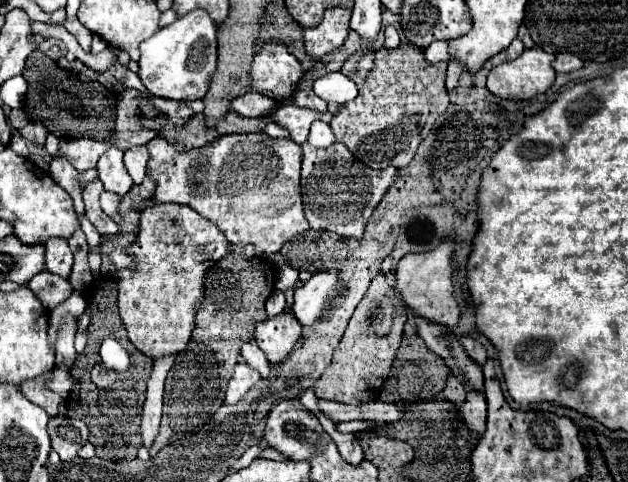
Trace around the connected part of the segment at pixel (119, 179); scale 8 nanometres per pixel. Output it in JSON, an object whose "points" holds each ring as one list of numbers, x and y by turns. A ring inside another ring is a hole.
{"points":[[109,146,109,150,99,158,99,180,103,182,105,190,125,196,133,186,131,176,123,166,123,150,119,146]]}

